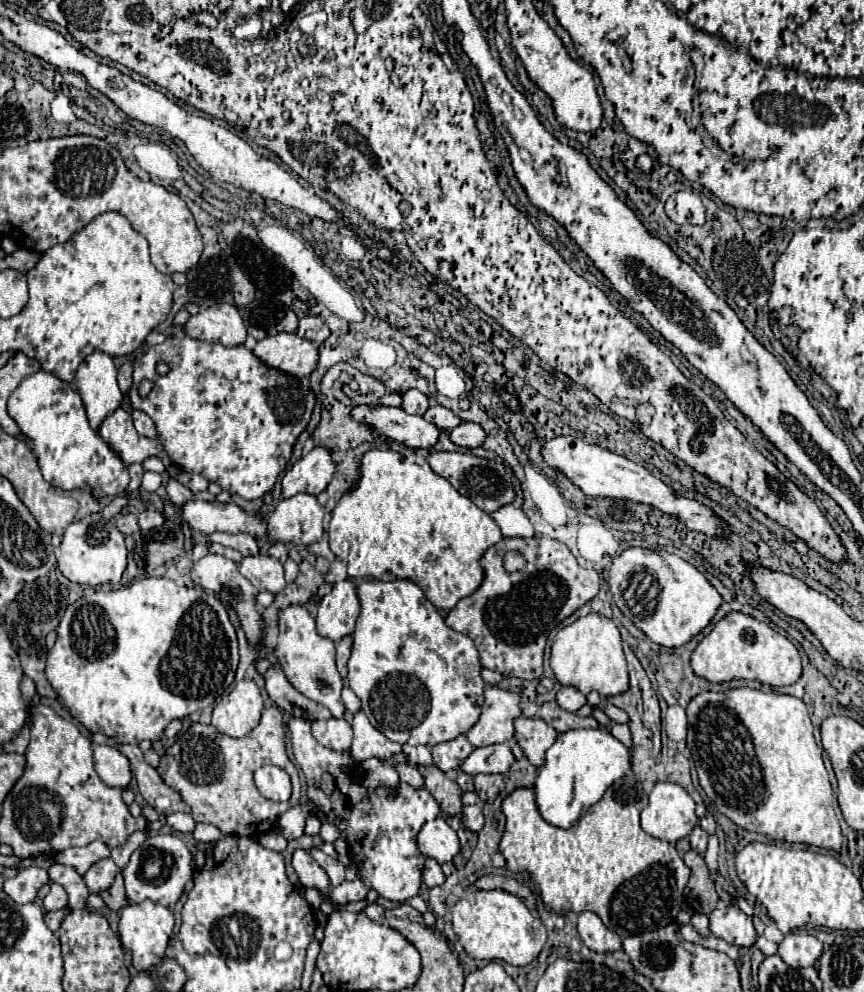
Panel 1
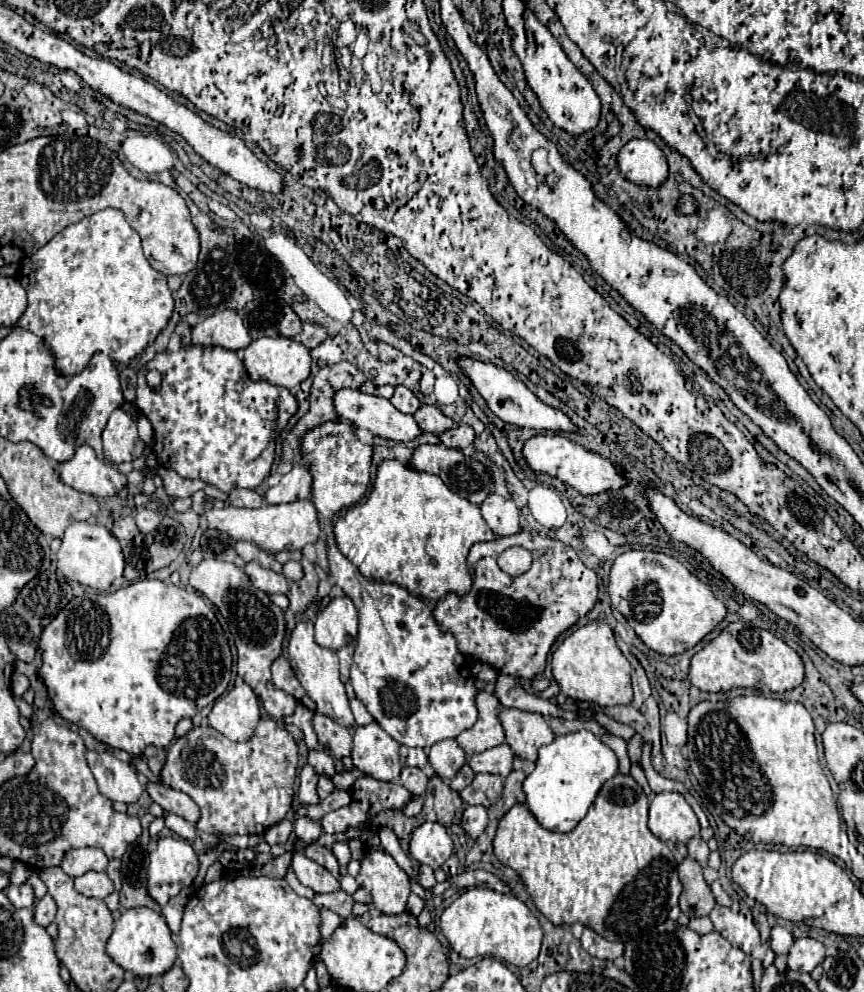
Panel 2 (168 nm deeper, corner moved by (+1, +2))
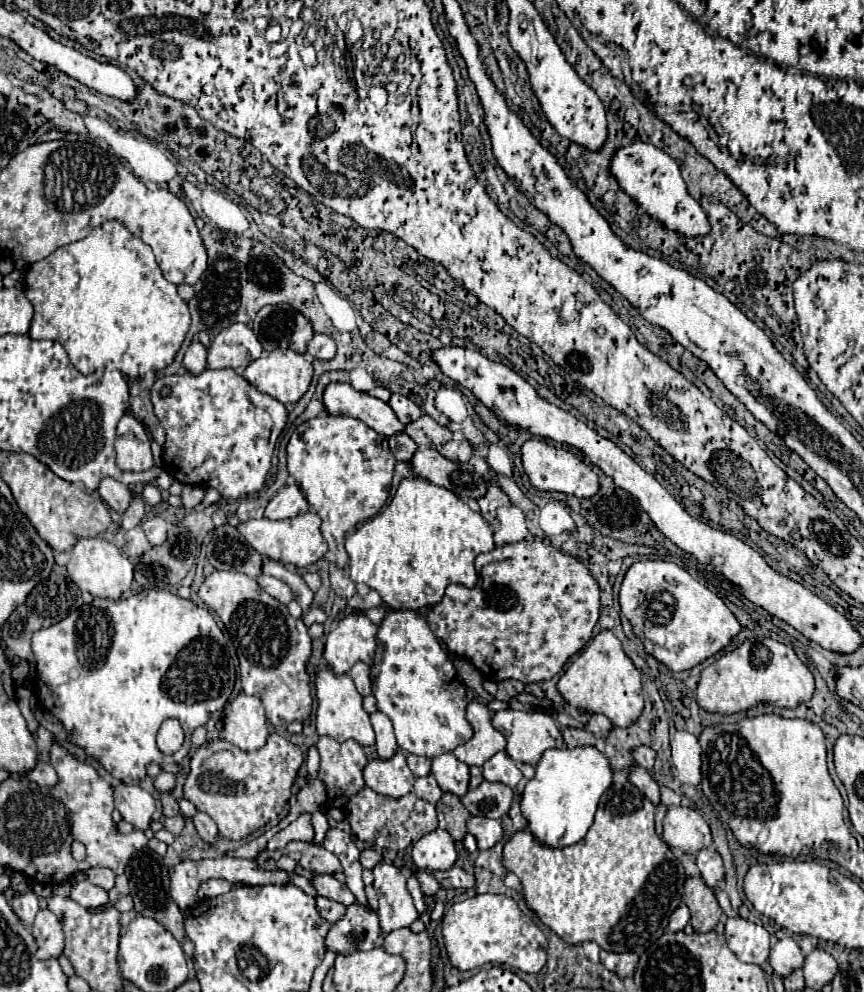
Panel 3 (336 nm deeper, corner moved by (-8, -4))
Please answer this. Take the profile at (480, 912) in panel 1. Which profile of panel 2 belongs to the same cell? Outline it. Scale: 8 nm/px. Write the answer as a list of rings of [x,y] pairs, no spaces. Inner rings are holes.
[[[468,888],[440,916],[440,930],[462,958],[494,956],[514,966],[528,966],[538,958],[542,928],[536,916],[512,894],[500,894],[488,888]]]

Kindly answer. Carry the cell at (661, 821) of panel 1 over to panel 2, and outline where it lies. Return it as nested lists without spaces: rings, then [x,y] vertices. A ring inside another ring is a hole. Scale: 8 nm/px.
[[[662,792],[654,796],[648,826],[660,840],[670,840],[674,844],[686,844],[690,838],[700,834],[700,824],[694,810],[678,792]]]

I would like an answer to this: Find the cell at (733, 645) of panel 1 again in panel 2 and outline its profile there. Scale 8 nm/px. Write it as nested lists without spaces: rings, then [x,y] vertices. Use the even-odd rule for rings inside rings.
[[[732,622],[706,648],[694,654],[690,662],[690,682],[702,692],[728,692],[732,688],[754,688],[766,684],[770,692],[782,694],[800,686],[804,680],[802,658],[780,638],[768,630],[752,628],[742,622]]]

